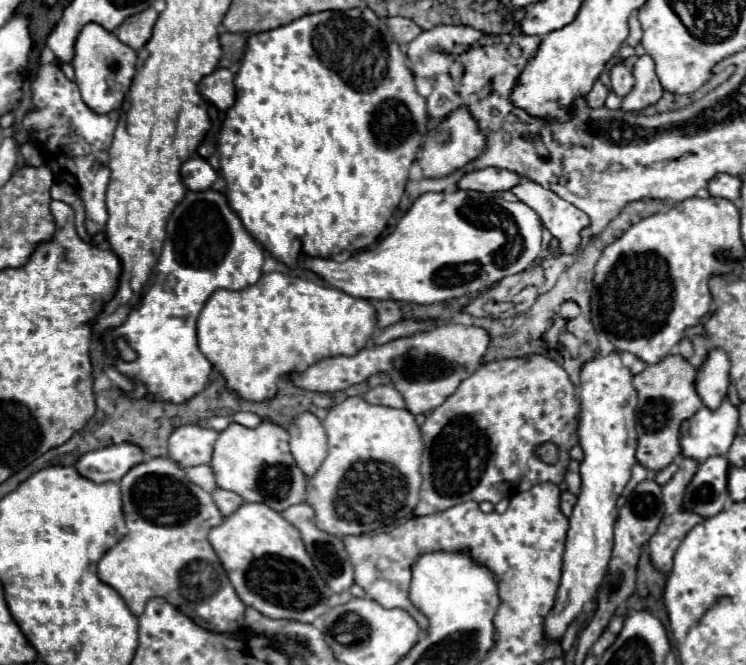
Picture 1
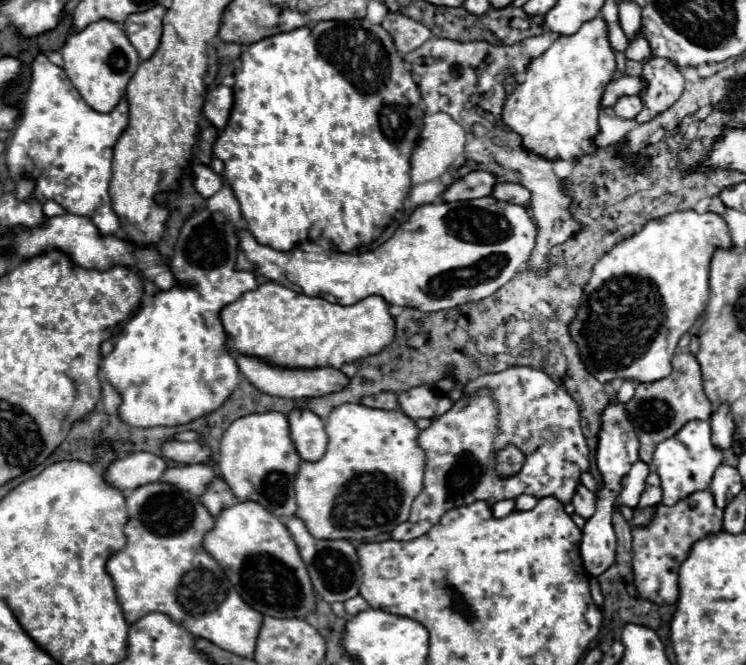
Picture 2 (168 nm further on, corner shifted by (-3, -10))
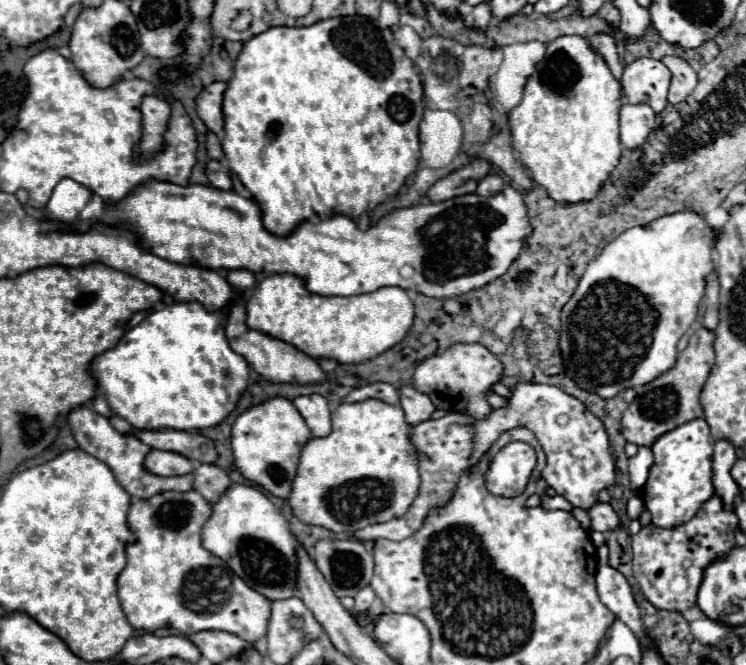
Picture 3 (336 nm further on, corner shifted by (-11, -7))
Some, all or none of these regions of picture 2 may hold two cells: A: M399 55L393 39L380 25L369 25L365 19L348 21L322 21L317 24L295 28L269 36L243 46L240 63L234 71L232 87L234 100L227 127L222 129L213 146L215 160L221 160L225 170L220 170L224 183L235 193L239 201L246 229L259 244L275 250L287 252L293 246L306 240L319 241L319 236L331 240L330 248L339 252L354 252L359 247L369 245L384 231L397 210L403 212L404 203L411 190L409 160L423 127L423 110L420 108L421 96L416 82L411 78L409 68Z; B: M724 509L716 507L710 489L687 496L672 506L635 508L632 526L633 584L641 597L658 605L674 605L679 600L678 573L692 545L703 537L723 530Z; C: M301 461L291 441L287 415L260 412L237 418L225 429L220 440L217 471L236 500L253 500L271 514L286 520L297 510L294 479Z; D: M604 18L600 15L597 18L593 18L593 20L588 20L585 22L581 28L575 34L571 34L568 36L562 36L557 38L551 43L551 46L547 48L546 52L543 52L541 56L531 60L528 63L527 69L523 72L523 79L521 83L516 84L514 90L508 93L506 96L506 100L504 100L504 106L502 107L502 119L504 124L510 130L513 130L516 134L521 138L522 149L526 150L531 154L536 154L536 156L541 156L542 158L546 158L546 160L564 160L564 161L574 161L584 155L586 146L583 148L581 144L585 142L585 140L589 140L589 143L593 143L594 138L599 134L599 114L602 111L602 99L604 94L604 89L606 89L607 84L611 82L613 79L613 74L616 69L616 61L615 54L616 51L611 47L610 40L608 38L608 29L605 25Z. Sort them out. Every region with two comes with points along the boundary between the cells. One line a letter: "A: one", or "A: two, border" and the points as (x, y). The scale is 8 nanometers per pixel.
A: one
B: two, border (656, 507), (653, 518), (645, 526), (632, 526)
C: one
D: one

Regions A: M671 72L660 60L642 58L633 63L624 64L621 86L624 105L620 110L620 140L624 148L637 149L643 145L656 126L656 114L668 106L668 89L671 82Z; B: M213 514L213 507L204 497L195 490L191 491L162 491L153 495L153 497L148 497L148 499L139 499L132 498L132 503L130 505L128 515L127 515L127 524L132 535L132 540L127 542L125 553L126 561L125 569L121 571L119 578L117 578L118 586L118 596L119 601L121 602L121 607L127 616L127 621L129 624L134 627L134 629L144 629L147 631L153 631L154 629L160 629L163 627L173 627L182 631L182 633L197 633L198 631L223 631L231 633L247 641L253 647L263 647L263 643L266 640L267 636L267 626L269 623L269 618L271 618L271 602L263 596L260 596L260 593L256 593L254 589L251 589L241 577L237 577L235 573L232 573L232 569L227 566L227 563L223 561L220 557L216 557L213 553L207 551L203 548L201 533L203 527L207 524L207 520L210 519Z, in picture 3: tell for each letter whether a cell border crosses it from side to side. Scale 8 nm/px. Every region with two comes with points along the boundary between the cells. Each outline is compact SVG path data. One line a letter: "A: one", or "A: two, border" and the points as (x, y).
A: two, border (625, 102), (646, 102), (656, 113)
B: one

